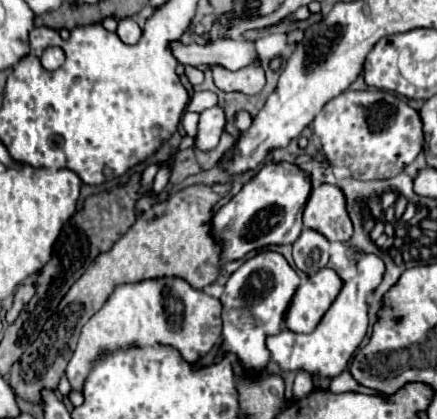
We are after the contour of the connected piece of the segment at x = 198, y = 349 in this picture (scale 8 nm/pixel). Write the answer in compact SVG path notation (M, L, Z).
M181 277L143 279L115 287L105 305L83 325L77 349L67 365L67 377L75 391L81 391L83 381L101 351L125 349L131 345L171 345L185 361L199 361L221 337L221 301L205 291L193 289Z

